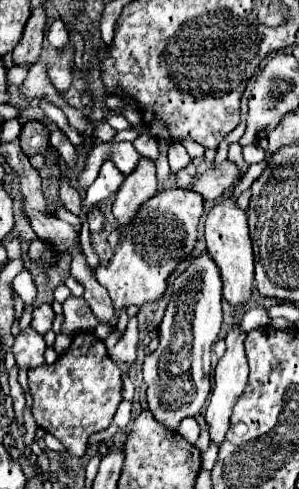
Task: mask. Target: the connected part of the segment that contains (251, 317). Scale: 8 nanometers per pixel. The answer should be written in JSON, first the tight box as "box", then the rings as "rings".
{"box":[240,309,268,333],"rings":[[[250,309],[250,311],[246,311],[246,315],[244,315],[244,319],[242,319],[242,323],[240,323],[240,331],[244,331],[244,333],[248,333],[248,331],[252,331],[252,329],[256,329],[256,327],[262,327],[262,325],[268,325],[268,315],[264,313],[266,309]]]}

